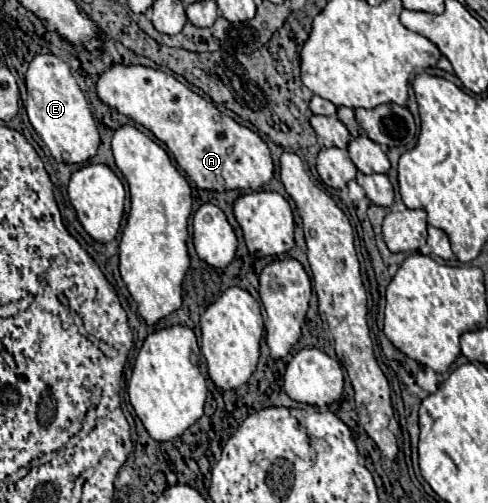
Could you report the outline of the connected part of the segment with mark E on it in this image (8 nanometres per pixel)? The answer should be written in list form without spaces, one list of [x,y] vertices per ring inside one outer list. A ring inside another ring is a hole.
[[[52,53],[34,57],[26,73],[26,89],[28,89],[28,97],[24,107],[26,107],[28,119],[34,131],[50,149],[52,157],[58,163],[72,163],[72,165],[90,161],[98,151],[100,135],[98,135],[94,117],[90,113],[88,101],[80,91],[76,79],[72,77],[68,65]]]

